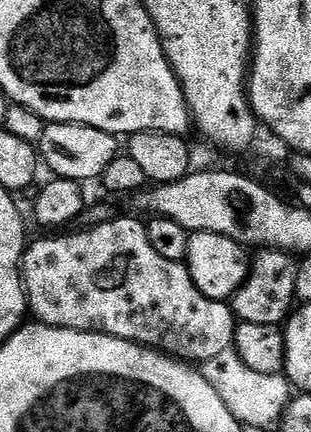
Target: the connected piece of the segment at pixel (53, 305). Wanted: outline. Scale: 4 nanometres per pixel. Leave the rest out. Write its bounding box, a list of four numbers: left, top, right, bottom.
[22,218,238,362]

